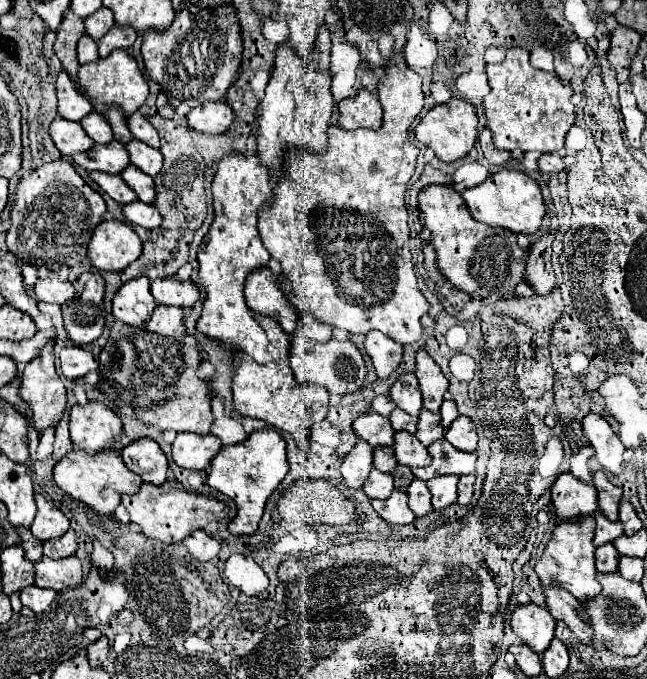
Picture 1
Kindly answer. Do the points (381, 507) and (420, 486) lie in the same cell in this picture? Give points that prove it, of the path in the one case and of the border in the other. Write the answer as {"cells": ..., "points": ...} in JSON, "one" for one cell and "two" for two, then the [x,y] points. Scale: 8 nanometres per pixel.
{"cells":"two","points":[[406,491],[409,496],[409,507],[411,508],[411,511],[415,513],[416,518]]}

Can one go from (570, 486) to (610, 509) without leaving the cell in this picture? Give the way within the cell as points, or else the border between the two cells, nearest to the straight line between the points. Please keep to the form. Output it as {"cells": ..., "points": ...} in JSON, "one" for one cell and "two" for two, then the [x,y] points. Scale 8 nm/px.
{"cells":"two","points":[[592,484],[597,488],[599,498],[598,510]]}

